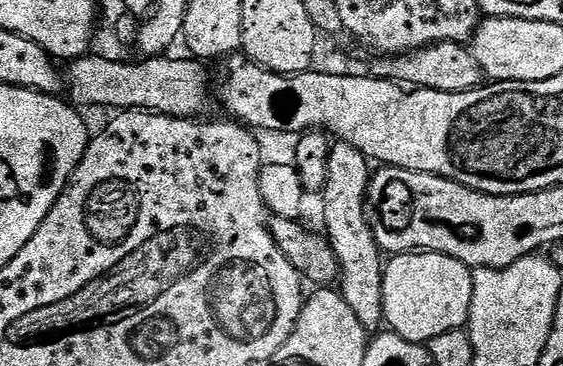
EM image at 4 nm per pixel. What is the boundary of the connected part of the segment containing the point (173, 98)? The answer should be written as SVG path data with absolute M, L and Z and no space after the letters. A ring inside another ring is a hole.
M87 56L84 58L73 59L69 63L70 71L65 71L64 78L68 83L68 95L69 101L73 103L75 107L83 108L82 106L118 106L119 111L123 110L145 110L147 112L153 112L155 114L167 114L169 118L194 118L206 106L206 74L201 70L197 61L186 58L170 58L171 56L146 56L141 60L143 62L109 62L106 58L93 58L93 56Z

